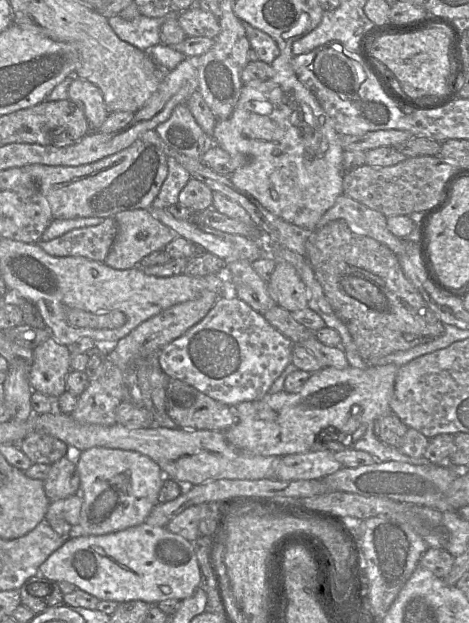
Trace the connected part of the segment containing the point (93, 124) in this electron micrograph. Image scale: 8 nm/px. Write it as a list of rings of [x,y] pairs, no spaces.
[[[73,79],[68,88],[68,100],[83,110],[91,131],[97,131],[108,115],[101,91],[87,80]]]

